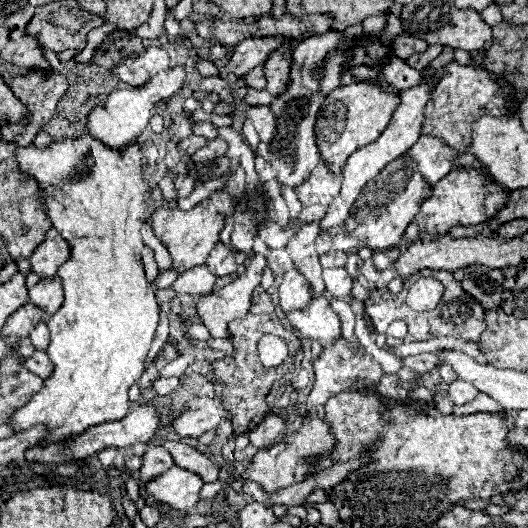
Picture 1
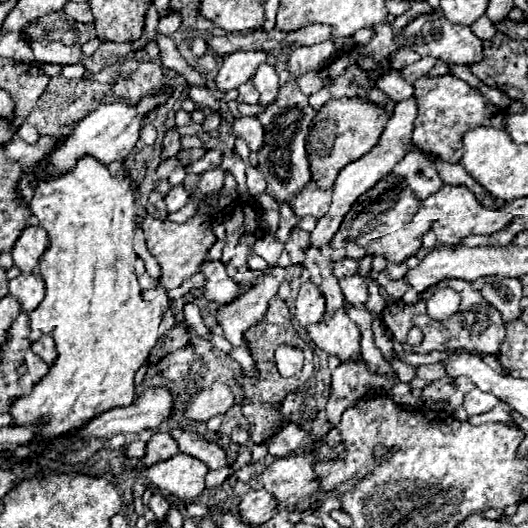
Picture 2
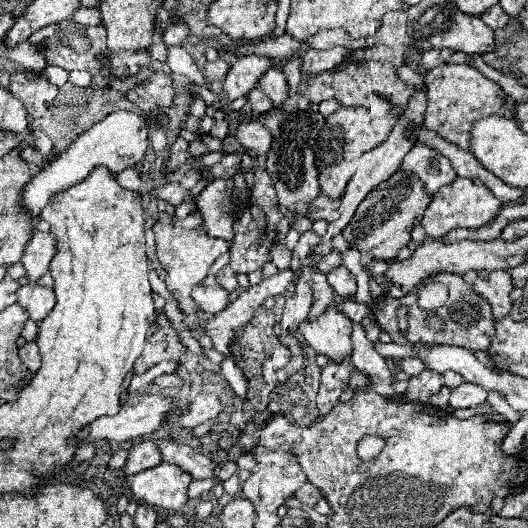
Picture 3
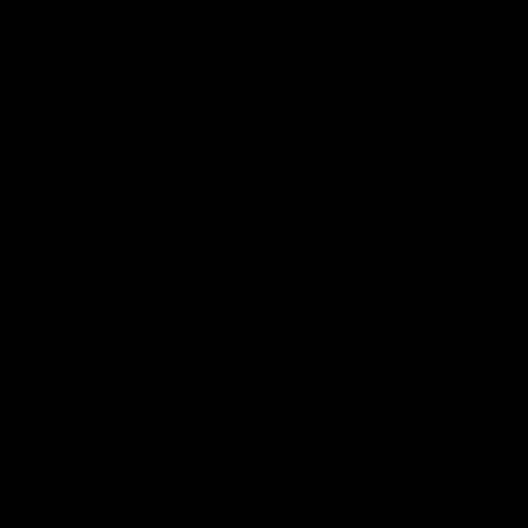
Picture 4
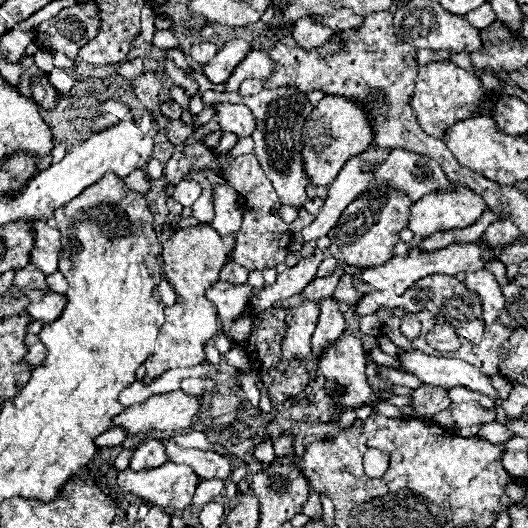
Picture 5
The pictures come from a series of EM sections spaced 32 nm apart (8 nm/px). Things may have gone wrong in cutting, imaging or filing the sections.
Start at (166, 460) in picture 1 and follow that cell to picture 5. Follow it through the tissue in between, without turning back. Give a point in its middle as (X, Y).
(146, 457)

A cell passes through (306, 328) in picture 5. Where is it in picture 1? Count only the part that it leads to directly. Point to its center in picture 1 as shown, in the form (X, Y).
(295, 293)

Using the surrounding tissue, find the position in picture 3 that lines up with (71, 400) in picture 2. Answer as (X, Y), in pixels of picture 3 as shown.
(58, 410)

